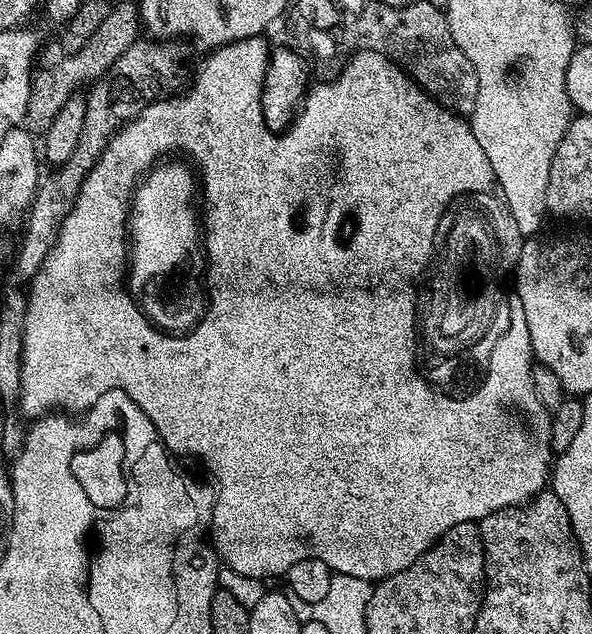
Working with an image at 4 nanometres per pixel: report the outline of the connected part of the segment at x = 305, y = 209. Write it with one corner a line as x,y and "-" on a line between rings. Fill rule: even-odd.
260,36
257,38
246,38
240,42
228,42
221,50
221,54
223,54
223,66
209,67
207,70
207,82
203,78
196,80
195,86
197,89
203,90
207,86
207,118
203,118
203,102
201,99
174,96
168,98
166,101
155,101
144,105
142,114
135,115
126,126
122,126
111,137
109,144
105,148
105,152
101,152
97,164
89,172
89,176
85,176
85,180
79,189
79,194
75,198
75,203
72,204
71,210
67,213
65,220
61,224
59,234
55,238
55,243
49,248
42,266
36,271
34,278
29,283
29,289
26,291
27,311
25,312
25,320
23,321
23,359
19,361
19,393
17,395
17,403
19,402
20,412
28,420
34,420
52,412
75,412
71,410
86,412
91,409
91,403
98,400
100,396
107,396
112,392
118,392
120,395
133,399
151,417
152,426
159,432
160,443
166,446
172,455
196,454
207,465
208,472
215,477
215,482
219,485
219,491
215,494
215,515
211,518
212,524
215,525
213,545
220,563
228,570
241,572
241,576
253,576
262,580
269,580
269,578
277,577
278,574
279,577
286,576
289,568
293,568
293,564
312,558
313,560
321,560
336,575
344,574
345,576
357,576
358,578
366,578
368,580
382,580
393,576
397,572
405,572
405,568
409,568
409,564
416,562
426,550
436,545
443,535
449,533
457,524
465,524
466,522
478,523
480,518
489,516
498,510
508,510
511,506
521,506
524,502
531,501
536,494
541,494
544,490
548,489
549,479
553,474
553,451
551,449
552,411
543,399
540,398
539,390
533,384
533,355
531,352
531,341
529,340
529,324
525,324
525,308
521,308
519,302
513,304
511,334
507,334
507,338
503,338
503,342
499,342
499,347
495,349
495,359
493,359
493,364
489,368
489,377
485,379
485,384
481,384
481,388
477,391
477,396
472,396
464,406
459,402
450,402
449,399
442,398
440,394
431,394
431,390
427,390
427,386
423,386
423,382
419,382
419,378
415,378
415,370
411,370
411,278
415,278
415,274
419,274
419,266
423,266
423,262
427,259
427,254
431,250
431,230
435,230
435,218
439,218
439,210
443,210
443,202
447,202
447,198
451,198
451,194
454,195
458,191
466,191
479,195
482,187
492,187
495,180
489,168
489,160
485,157
481,144
477,144
477,136
473,136
473,128
470,121
466,117
455,114
452,110
447,110
441,103
435,101
434,98
430,98
401,67
395,62
391,62
385,55
379,54
375,50
363,48
360,49
360,54
336,78
331,78
328,82
319,82
317,84
315,82
304,95
302,105
299,107
298,113
292,120
291,125
283,133
275,133
270,131
266,127
266,124
263,123
261,110
263,77
266,74
269,53
269,45
267,46
265,39
266,37
-
170,150
184,150
199,165
197,174
201,179
201,206
203,210
204,208
207,209
207,216
205,212
205,254
207,250
207,262
211,265
207,270
207,278
211,281
211,290
209,288
209,305
206,309
206,314
200,319
194,329
184,333
182,336
172,336
170,333
160,332
156,329
150,320
138,310
137,304
134,303
125,285
125,271
128,269
127,221
132,194
134,194
136,186
144,175
163,158
161,157
162,154
167,154
-
279,382
367,382
367,390
279,390

